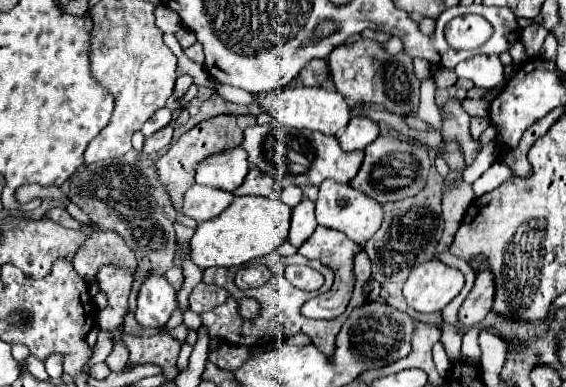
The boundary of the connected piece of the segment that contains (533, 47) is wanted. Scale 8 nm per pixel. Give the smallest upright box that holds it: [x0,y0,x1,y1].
[521,22,549,58]

